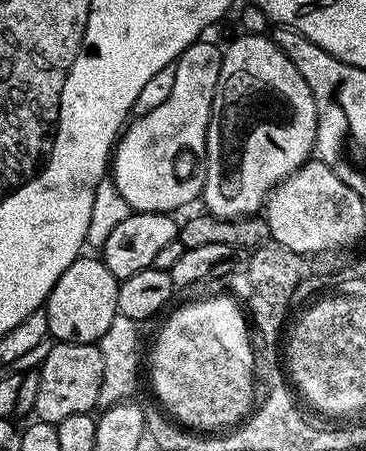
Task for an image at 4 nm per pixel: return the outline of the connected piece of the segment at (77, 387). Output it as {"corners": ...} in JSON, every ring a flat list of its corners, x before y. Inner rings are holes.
{"corners":[[62,341,53,346,38,366,40,382,34,413,39,420,57,426,62,419,70,419,70,415,92,413,97,408,102,387,102,355,96,343,79,345]]}

